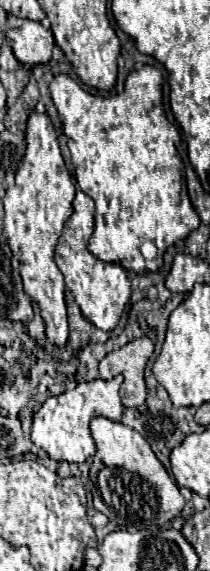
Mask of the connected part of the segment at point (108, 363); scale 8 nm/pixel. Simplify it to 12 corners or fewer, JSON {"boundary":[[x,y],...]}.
{"boundary":[[128,342],[100,362],[100,376],[124,376],[120,396],[126,408],[146,400],[144,368],[154,342]]}

